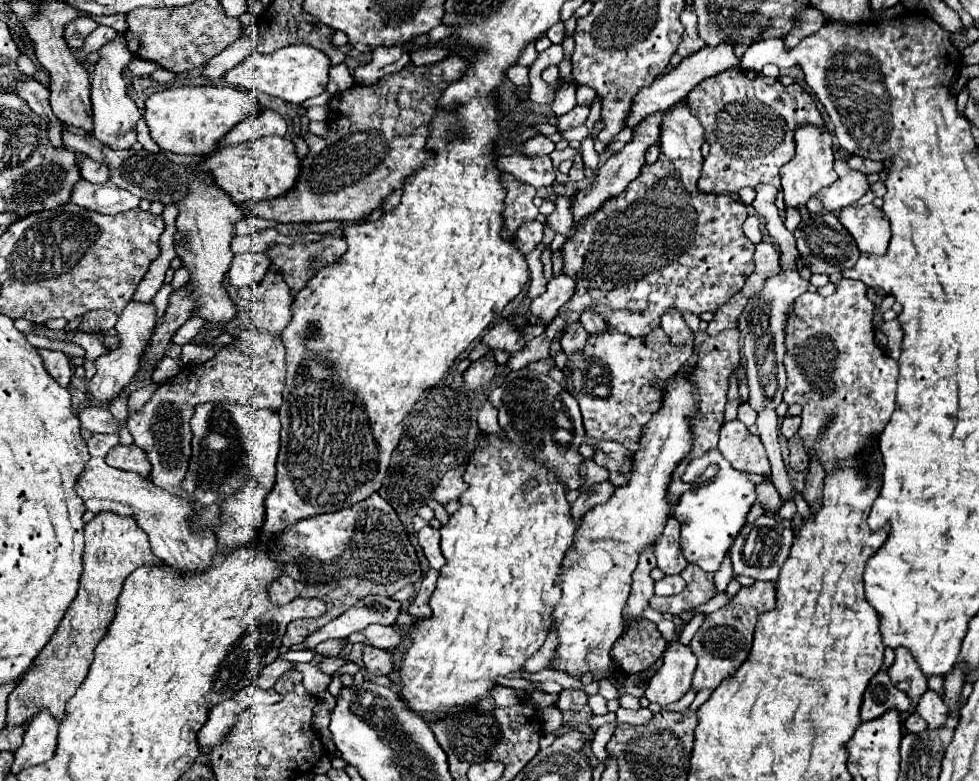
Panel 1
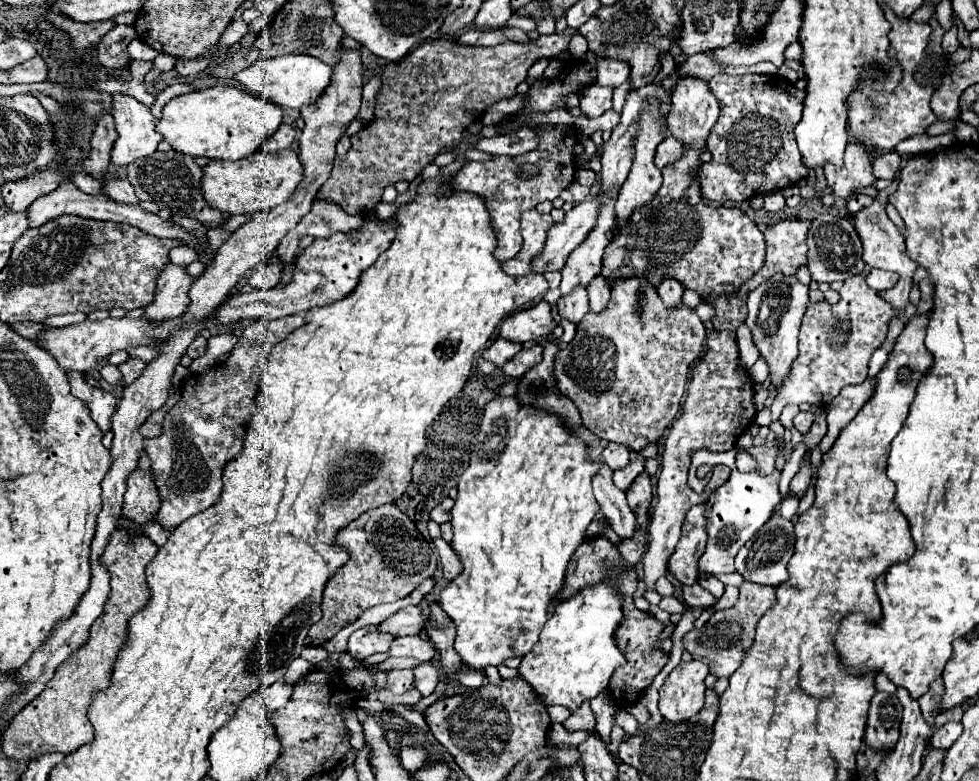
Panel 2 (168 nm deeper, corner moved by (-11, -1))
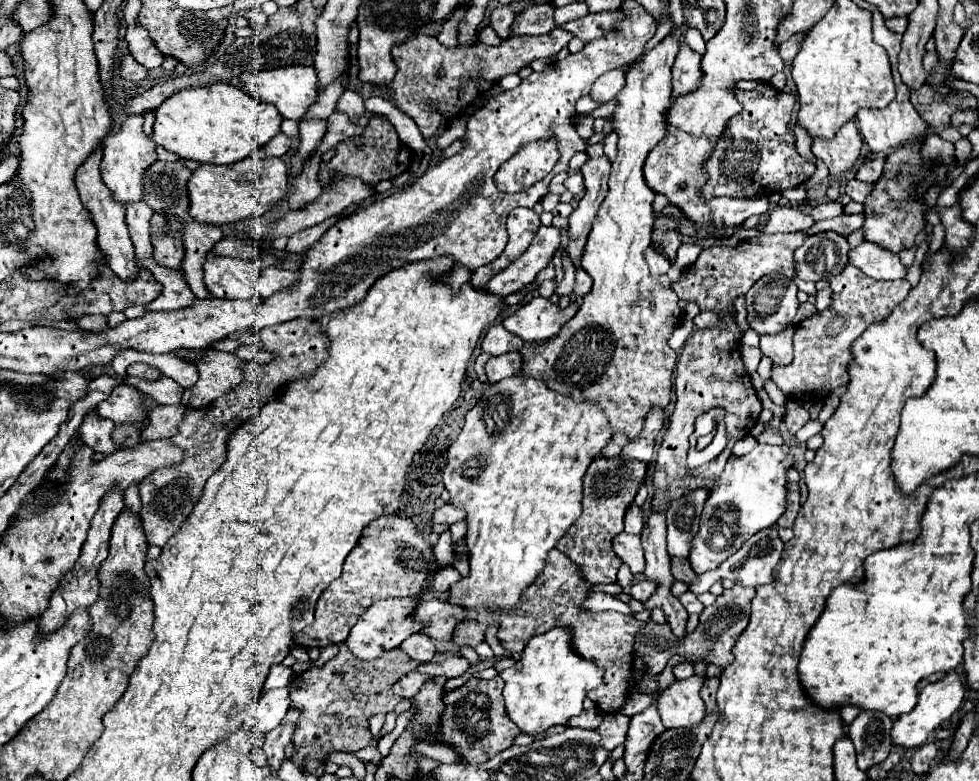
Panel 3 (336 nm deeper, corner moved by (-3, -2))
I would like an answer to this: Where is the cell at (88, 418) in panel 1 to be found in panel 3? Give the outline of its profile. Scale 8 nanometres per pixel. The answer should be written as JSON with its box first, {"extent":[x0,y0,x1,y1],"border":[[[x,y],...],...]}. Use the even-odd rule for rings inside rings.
{"extent":[141,405,183,441],"border":[[[157,405],[149,411],[149,423],[141,433],[143,441],[167,439],[177,433],[177,423],[183,419],[183,405]]]}

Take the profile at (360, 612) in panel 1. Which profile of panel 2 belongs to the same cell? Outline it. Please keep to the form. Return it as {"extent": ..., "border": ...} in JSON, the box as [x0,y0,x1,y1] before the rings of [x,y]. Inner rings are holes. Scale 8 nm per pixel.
{"extent":[379,606,427,636],"border":[[[407,606],[379,624],[379,630],[397,634],[397,636],[419,636],[427,628],[427,618],[423,616],[421,606]]]}

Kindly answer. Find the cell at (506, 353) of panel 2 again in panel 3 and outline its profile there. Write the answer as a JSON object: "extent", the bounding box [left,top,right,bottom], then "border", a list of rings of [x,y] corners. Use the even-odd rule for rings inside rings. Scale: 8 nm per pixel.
{"extent":[481,325,523,357],"border":[[[493,325],[481,343],[481,351],[493,357],[505,355],[509,351],[521,351],[521,347],[523,347],[523,341],[517,335],[511,335],[509,331],[505,331],[501,325]]]}

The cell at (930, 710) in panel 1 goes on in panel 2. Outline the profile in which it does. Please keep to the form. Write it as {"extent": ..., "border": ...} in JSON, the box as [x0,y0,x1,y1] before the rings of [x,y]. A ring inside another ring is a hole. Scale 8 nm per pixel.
{"extent":[931,722,963,750],"border":[[[947,722],[945,726],[941,726],[941,728],[933,734],[931,746],[933,746],[933,748],[941,748],[941,750],[951,748],[951,746],[955,744],[955,740],[959,738],[961,730],[963,730],[961,724],[957,724],[957,722]]]}

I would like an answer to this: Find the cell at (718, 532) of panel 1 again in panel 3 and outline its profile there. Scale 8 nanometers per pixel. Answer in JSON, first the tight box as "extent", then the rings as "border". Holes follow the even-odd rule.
{"extent":[689,445,793,573],"border":[[[757,445],[747,455],[731,455],[727,459],[725,471],[709,493],[705,501],[705,511],[701,517],[701,529],[693,539],[689,553],[689,563],[695,573],[713,571],[723,563],[735,549],[743,545],[751,535],[761,529],[773,527],[785,511],[785,483],[787,467],[793,465],[793,457],[785,455],[781,447]]]}

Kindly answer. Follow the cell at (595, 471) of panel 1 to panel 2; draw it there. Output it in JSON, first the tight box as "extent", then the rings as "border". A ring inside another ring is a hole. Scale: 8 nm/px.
{"extent":[603,442,629,470],"border":[[[609,442],[609,446],[603,450],[603,460],[611,470],[619,470],[629,462],[629,448],[623,444]]]}

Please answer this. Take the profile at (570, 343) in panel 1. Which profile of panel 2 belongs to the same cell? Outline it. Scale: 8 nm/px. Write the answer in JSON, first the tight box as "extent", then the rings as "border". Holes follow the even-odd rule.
{"extent":[557,288,589,324],"border":[[[575,288],[571,292],[571,296],[561,296],[559,302],[557,302],[557,308],[559,308],[559,314],[573,322],[573,324],[579,324],[581,318],[589,312],[589,298],[587,298],[587,290],[585,288]]]}

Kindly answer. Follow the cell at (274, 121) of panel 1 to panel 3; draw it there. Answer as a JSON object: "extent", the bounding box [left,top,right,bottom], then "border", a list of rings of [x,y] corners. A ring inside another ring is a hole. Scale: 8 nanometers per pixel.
{"extent":[263,133,291,157],"border":[[[285,133],[275,135],[275,137],[263,147],[263,151],[265,151],[267,157],[283,157],[289,149],[291,149],[291,139],[289,139]]]}

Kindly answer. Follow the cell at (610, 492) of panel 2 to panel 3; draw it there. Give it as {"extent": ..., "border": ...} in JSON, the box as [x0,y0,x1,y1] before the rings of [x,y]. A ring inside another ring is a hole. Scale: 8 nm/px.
{"extent":[613,533,645,573],"border":[[[619,533],[615,537],[613,543],[613,551],[617,553],[617,557],[621,557],[621,561],[625,561],[631,567],[631,573],[641,573],[645,567],[645,559],[643,559],[643,547],[641,547],[641,539],[629,533]]]}

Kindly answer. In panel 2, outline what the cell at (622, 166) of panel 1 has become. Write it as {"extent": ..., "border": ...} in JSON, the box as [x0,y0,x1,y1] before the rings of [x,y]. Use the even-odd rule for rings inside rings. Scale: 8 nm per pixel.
{"extent":[531,196,599,274],"border":[[[591,196],[587,202],[577,204],[573,210],[565,212],[561,222],[555,222],[547,230],[547,240],[543,250],[531,262],[531,272],[545,274],[561,270],[565,266],[567,254],[587,238],[591,226],[595,226],[595,214],[599,212],[599,196]]]}

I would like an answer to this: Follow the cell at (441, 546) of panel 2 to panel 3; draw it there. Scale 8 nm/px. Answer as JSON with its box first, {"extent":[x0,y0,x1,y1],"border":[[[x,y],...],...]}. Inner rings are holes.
{"extent":[433,565,461,591],"border":[[[445,565],[441,567],[437,573],[435,573],[435,579],[433,579],[433,589],[435,591],[449,591],[451,583],[459,581],[461,575],[457,569],[453,569],[453,565]]]}

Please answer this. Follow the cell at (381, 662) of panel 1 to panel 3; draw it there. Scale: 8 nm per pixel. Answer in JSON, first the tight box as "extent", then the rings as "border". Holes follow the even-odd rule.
{"extent":[393,671,427,699],"border":[[[411,671],[411,675],[405,675],[403,679],[399,679],[399,683],[395,683],[393,691],[395,691],[395,695],[399,695],[399,697],[413,699],[413,697],[415,697],[415,691],[421,689],[421,685],[425,683],[425,679],[427,679],[427,675],[417,673],[417,671]]]}

